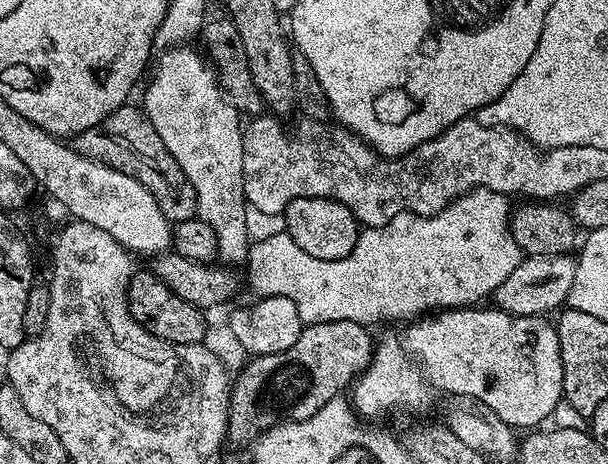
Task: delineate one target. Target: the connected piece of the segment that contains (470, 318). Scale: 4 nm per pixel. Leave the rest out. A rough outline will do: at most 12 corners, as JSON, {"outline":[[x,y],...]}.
{"outline":[[493,306],[438,310],[377,341],[352,385],[374,420],[422,376],[515,430],[564,399],[558,329]]}

